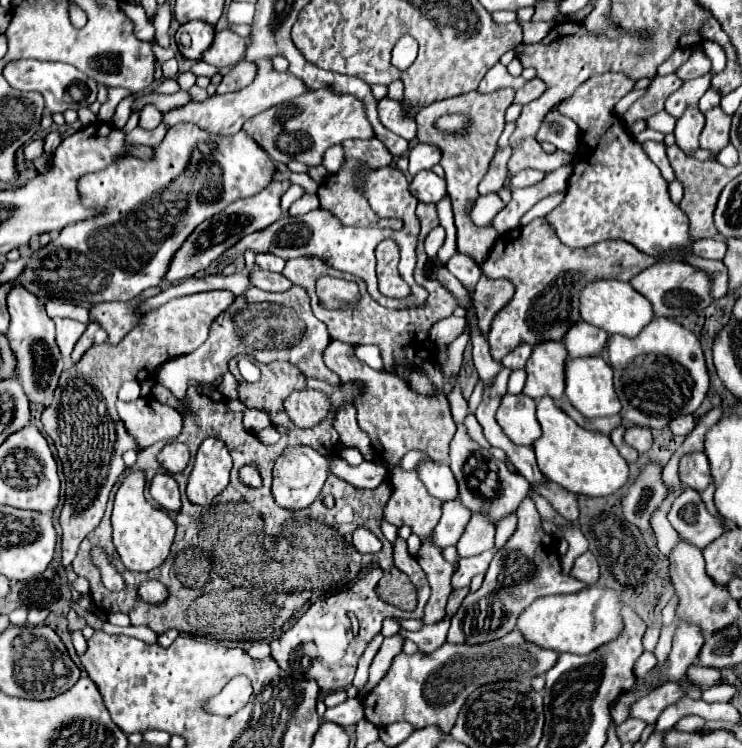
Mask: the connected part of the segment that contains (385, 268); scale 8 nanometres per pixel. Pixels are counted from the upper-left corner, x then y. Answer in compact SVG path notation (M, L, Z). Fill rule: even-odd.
M382 240L376 246L376 272L380 282L380 292L392 298L404 298L410 294L408 284L398 274L398 262L400 262L400 248L394 240Z

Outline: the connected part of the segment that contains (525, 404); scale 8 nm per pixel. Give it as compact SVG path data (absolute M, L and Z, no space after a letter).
M506 394L498 408L496 420L502 432L516 446L532 446L542 434L536 420L536 402L524 394Z

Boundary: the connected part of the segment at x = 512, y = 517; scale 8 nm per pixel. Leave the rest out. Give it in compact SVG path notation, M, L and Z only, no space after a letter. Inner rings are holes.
M508 514L496 524L496 548L502 548L508 542L512 530L516 530L516 514Z

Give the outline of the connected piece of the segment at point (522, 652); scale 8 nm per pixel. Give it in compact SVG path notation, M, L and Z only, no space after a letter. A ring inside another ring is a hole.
M516 630L500 640L480 646L458 646L446 642L432 654L398 654L380 684L372 692L368 692L368 696L364 696L364 714L366 720L378 728L406 721L416 729L436 724L444 728L444 732L450 732L464 700L478 686L496 680L528 680L534 676L542 676L548 668L552 668L552 664L556 664L556 660L556 652L548 652L536 648L534 644L528 644Z

